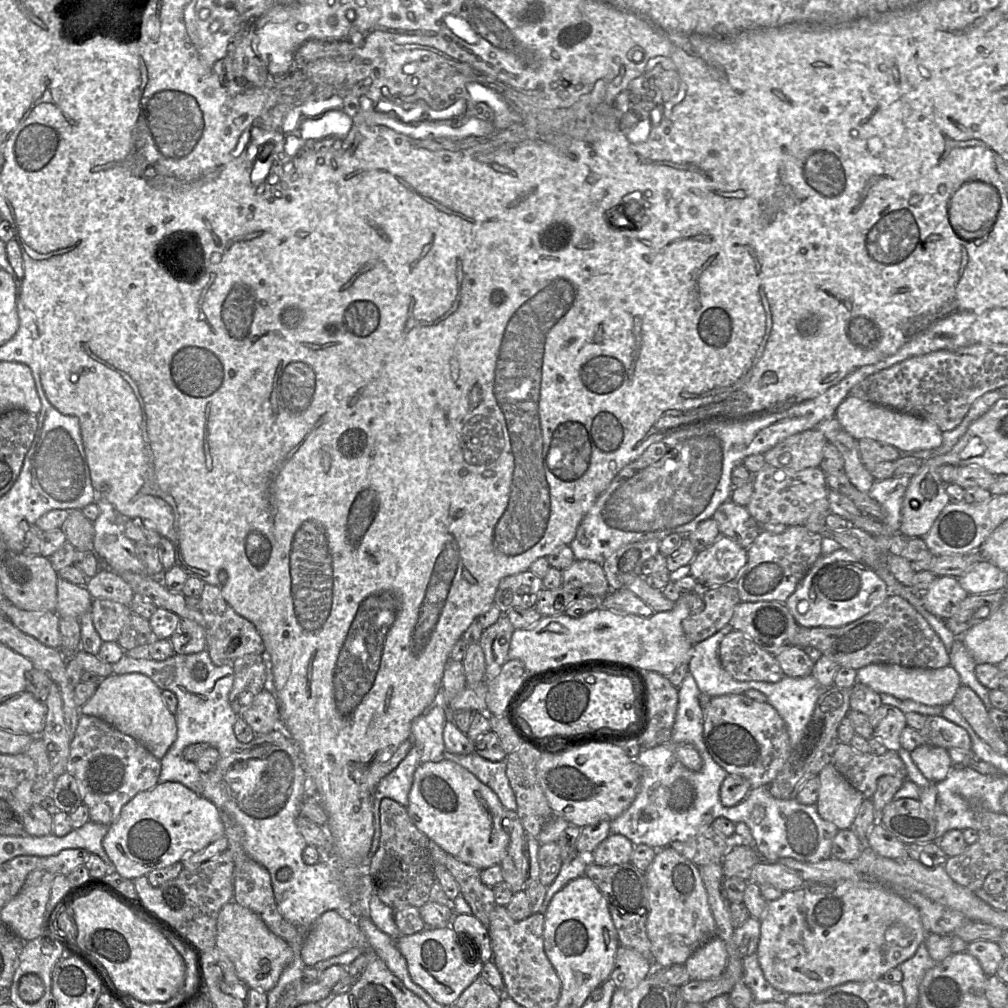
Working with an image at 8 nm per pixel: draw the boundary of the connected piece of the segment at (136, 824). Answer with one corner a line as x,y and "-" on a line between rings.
158,782
153,788
137,793
121,809
118,818
109,826
102,846
116,872
135,880
151,871
181,862
192,852
199,851
225,835
219,809
209,800
179,782

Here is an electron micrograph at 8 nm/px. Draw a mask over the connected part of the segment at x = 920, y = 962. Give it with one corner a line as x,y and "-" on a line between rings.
923,942
915,955
902,963
899,968
903,974
900,983
905,994
905,1003
908,1006
919,1003
919,987
925,974
937,963
931,958

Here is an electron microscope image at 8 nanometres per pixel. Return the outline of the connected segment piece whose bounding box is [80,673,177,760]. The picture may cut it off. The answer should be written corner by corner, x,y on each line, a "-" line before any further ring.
141,673
111,674
110,676
101,679
101,681
98,683
94,695
80,708
80,714
95,716
97,718
104,720
105,722
107,722
108,724
112,725
117,730
122,732
123,734
133,737
140,744
142,744
153,756
155,756
159,760
161,760
164,757
164,755
166,754
170,746
174,743
177,737
177,726
176,726
175,715
168,710
166,704
164,703
164,700
162,698
162,690
158,688
157,685
149,677

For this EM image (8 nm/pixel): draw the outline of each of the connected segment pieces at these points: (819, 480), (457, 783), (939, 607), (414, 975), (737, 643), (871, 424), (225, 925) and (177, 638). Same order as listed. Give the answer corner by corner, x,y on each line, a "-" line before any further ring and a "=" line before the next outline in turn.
766,463
753,475
753,493
746,508
760,525
783,523
787,526
805,526
810,522
825,522
830,514
829,487
825,477
820,467
797,471
=
446,759
421,764
408,799
406,808
415,826
446,853
480,870
501,865
509,844
502,826
505,808
497,794
467,769
=
938,576
921,594
925,609
940,619
951,617
969,594
959,581
951,576
=
451,925
426,927
412,935
400,935
396,938
396,945
406,958
412,980
445,1007
450,1007
461,996
480,976
484,966
478,958
470,960
468,956
475,952
473,946
466,938
459,936
=
733,629
722,639
719,660
737,681
776,683
785,676
776,657
739,630
=
853,395
847,396
839,404
834,416
856,440
862,438
873,439
892,445
900,452
933,450
942,444
942,431
932,421
878,405
=
235,901
225,904
217,917
216,947
233,963
236,975
250,988
269,992
278,983
284,969
293,960
293,949
274,934
261,917
=
181,619
169,638
176,654
193,654
206,650
206,629
189,619

